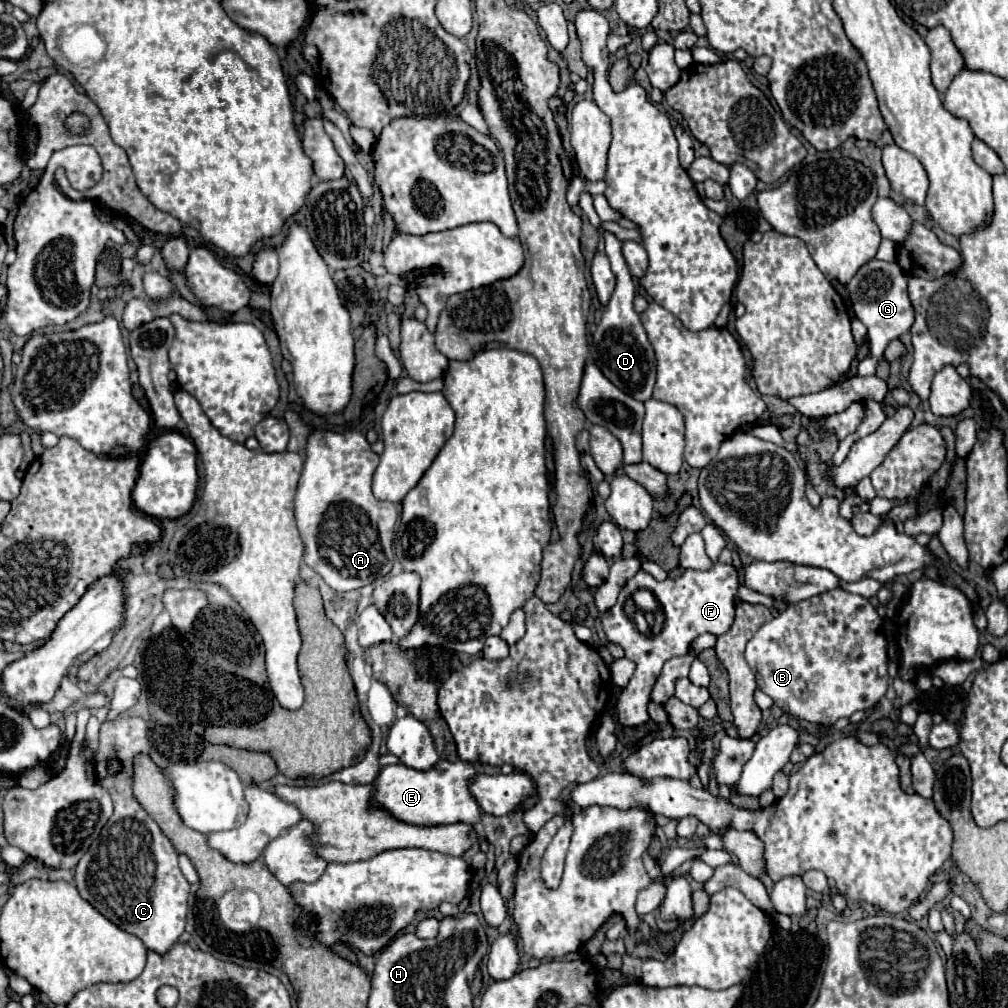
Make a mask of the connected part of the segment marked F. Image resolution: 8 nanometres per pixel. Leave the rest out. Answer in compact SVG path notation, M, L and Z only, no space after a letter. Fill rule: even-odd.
M706 525L702 529L702 537L706 541L706 553L710 553L712 567L706 571L696 571L696 569L686 569L680 577L676 579L666 579L666 581L656 581L652 575L646 571L638 571L636 577L632 577L620 597L618 603L608 609L602 615L602 629L606 633L606 639L610 643L616 643L624 649L626 657L636 663L636 671L630 679L630 683L622 689L622 695L616 705L616 719L624 727L642 727L648 723L648 703L650 703L650 693L656 685L656 679L664 667L664 663L672 657L682 657L690 651L690 645L696 637L702 633L712 633L712 635L722 635L726 633L732 623L734 623L734 597L738 591L738 573L732 565L718 563L718 555L724 549L724 537L714 525ZM638 589L648 589L658 601L658 611L664 613L664 621L660 631L654 635L646 637L638 631L632 619L626 617L624 613L624 603L628 597L632 597Z

